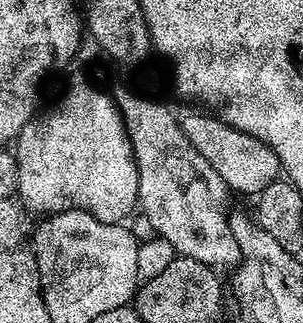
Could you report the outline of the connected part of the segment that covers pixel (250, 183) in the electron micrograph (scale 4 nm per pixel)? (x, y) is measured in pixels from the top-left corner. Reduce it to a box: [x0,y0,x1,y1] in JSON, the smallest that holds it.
[181,113,281,197]

